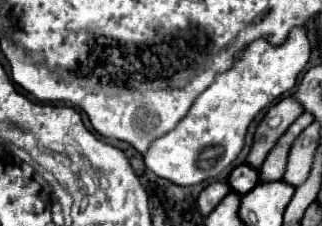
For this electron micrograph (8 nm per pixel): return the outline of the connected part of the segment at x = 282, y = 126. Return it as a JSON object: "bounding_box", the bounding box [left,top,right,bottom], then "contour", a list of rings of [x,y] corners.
{"bounding_box":[247,97,303,169],"contour":[[[285,97],[279,103],[275,103],[265,113],[265,117],[261,119],[261,123],[255,129],[253,145],[251,145],[251,151],[247,155],[247,165],[251,165],[253,169],[259,169],[263,165],[263,159],[267,157],[267,153],[275,147],[279,137],[287,131],[287,127],[301,113],[303,113],[301,105],[293,97]]]}

